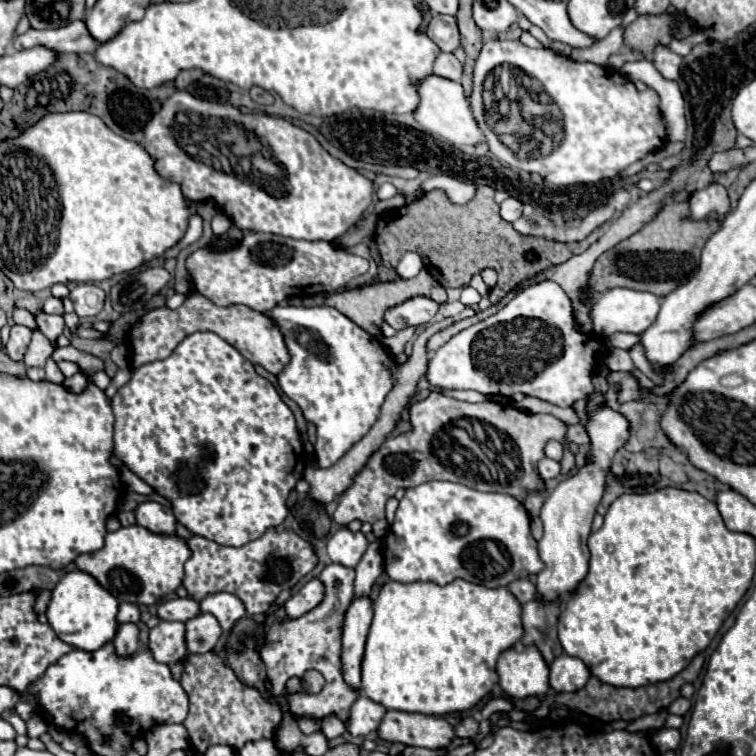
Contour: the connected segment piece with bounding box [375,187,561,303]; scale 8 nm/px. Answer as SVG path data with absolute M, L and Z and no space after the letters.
M493 187L479 189L467 205L453 205L443 193L423 193L423 197L401 209L401 217L387 219L387 223L381 223L379 219L375 227L375 243L383 263L391 267L397 267L401 253L417 251L425 269L443 287L465 287L471 281L471 275L485 267L495 269L499 273L499 283L489 291L491 303L499 303L523 279L535 277L561 261L561 243L521 235L511 223L501 219Z

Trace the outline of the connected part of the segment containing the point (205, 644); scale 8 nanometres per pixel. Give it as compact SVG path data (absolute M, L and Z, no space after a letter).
M201 613L197 619L189 619L185 627L185 643L189 653L207 653L221 637L221 627L209 613Z

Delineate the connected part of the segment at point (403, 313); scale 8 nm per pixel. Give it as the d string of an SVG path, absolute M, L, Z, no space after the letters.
M417 295L385 311L385 323L389 323L393 329L405 329L411 325L427 325L435 317L437 309L439 305L433 299Z

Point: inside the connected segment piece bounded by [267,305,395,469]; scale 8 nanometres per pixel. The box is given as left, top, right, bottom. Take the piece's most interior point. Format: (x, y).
(339, 375)

